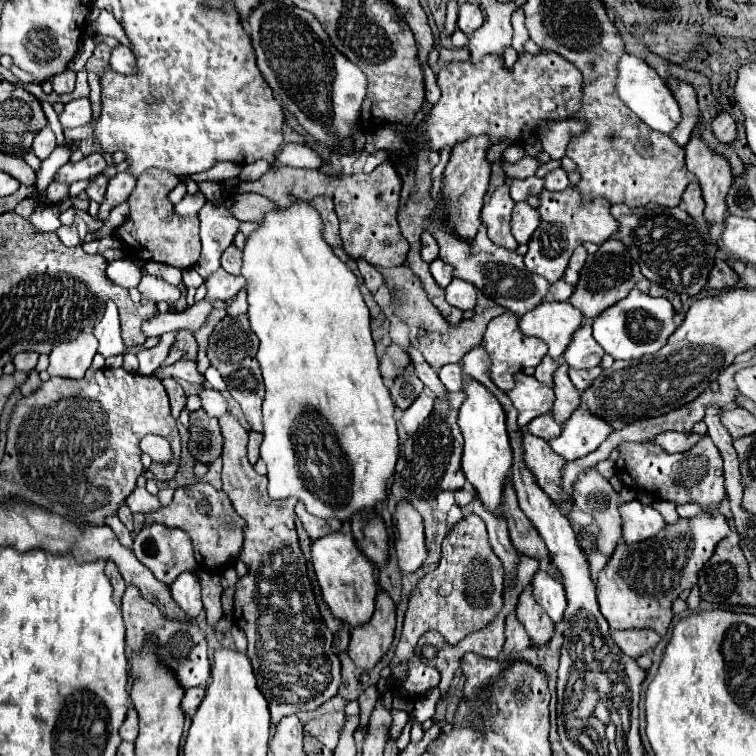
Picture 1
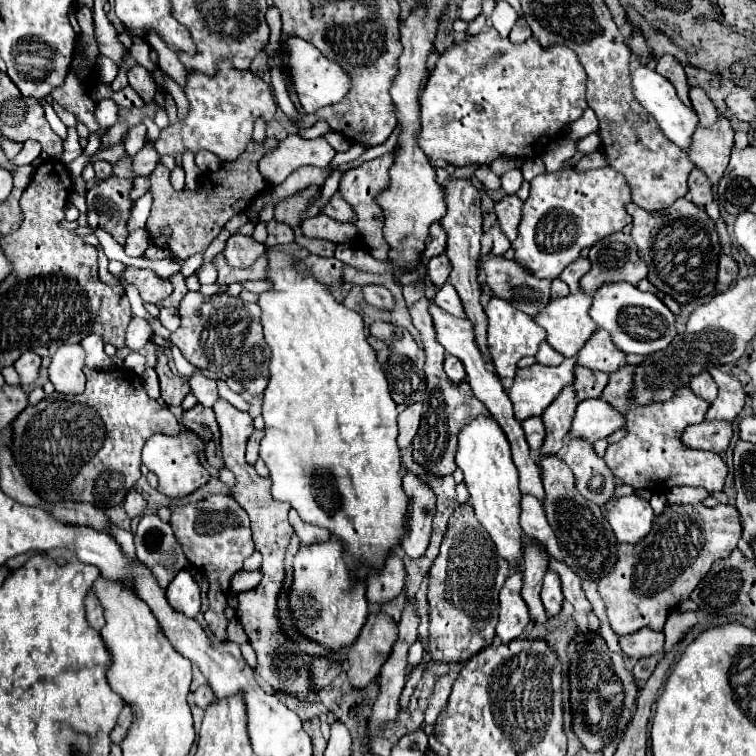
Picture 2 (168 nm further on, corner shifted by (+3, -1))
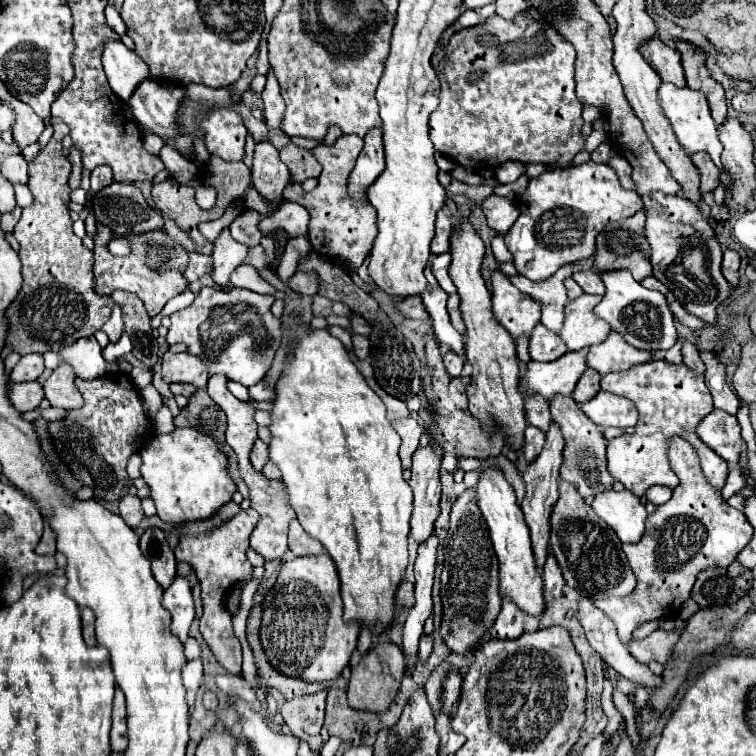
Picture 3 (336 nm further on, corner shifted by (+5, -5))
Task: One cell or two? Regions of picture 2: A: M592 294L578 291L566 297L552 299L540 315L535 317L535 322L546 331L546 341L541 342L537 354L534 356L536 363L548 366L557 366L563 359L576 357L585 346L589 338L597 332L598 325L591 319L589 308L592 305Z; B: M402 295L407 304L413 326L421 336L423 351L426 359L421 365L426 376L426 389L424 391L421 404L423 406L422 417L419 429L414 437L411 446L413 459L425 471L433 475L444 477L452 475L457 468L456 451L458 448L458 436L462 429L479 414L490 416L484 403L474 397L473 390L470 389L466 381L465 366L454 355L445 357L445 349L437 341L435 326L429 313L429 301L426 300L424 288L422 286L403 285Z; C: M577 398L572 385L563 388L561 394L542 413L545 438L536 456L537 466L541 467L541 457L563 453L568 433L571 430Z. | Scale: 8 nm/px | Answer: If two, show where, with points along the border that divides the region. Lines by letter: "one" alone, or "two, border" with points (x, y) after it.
A: two, border (546, 340), (548, 344), (565, 358)
B: two, border (444, 359), (443, 370), (448, 378), (455, 382), (465, 380)
C: one

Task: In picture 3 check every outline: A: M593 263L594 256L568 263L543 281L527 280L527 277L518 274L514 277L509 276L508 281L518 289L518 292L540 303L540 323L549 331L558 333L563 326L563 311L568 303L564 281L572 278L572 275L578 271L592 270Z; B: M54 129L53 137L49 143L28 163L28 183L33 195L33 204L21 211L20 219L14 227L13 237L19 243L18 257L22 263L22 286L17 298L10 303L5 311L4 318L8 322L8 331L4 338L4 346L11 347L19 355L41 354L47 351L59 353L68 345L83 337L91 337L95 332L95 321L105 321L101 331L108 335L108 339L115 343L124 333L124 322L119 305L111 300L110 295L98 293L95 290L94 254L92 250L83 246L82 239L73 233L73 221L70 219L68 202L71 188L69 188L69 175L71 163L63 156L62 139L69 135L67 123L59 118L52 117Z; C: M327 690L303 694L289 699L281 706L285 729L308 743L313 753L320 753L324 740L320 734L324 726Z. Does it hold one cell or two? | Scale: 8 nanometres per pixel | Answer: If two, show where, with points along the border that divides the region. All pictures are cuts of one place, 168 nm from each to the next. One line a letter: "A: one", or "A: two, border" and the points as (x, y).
A: one
B: one
C: one

